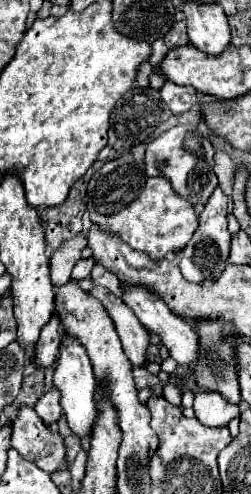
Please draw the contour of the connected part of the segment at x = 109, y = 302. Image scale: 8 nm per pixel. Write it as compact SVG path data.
M94 287L90 291L90 295L100 299L102 305L106 307L108 315L112 317L116 331L120 335L124 353L128 355L130 363L134 367L142 367L148 361L146 359L146 349L150 345L148 329L144 329L144 325L140 325L138 317L132 313L132 309L128 309L124 305L124 301L118 299L114 293L110 293L106 287Z

